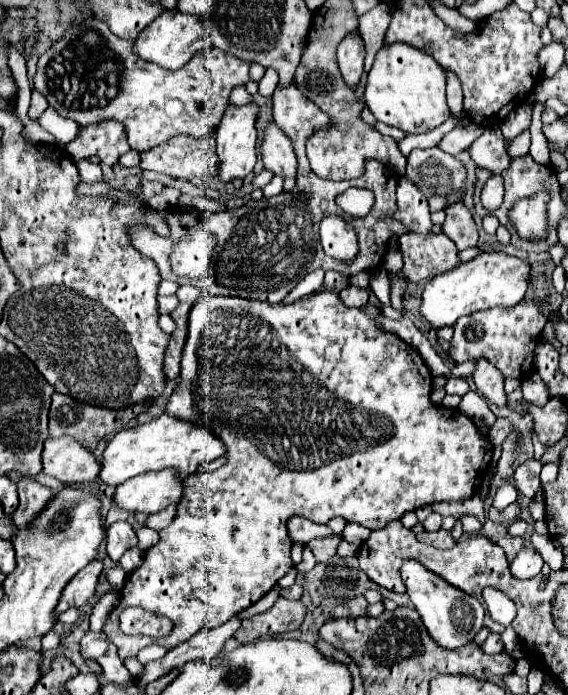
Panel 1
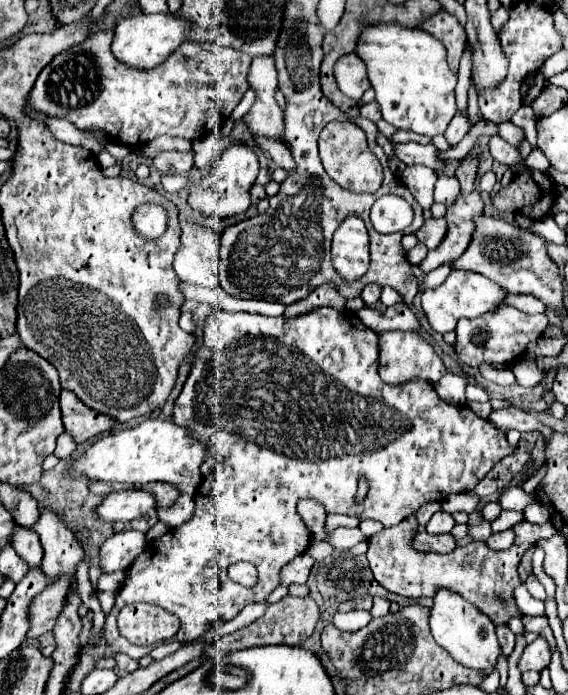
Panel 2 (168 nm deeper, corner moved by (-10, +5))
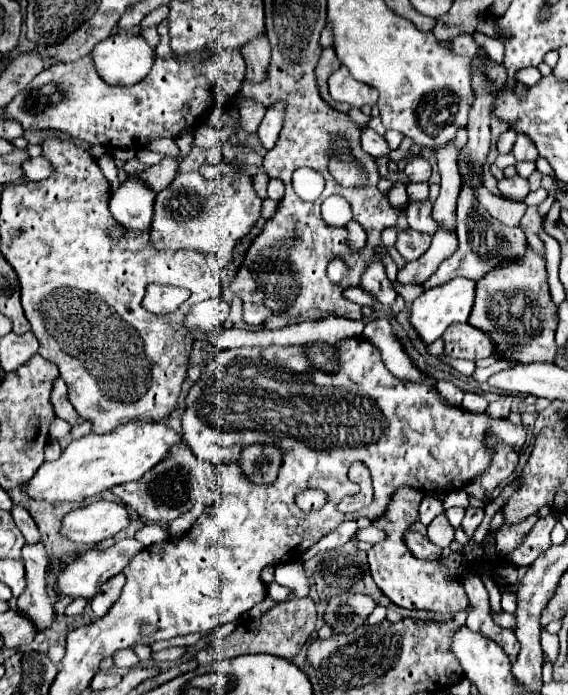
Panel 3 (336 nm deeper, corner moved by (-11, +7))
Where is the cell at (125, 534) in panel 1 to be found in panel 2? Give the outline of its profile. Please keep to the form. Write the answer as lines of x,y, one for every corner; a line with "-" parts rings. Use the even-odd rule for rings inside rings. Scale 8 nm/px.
123,530
113,534
101,544
101,568
103,572
115,572
131,566
135,556
145,548
145,534
137,530

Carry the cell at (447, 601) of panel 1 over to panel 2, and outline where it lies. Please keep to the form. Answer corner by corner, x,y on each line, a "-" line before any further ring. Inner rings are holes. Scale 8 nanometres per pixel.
439,588
433,596
429,626
437,644
443,646
459,664
481,670
485,674
489,674
495,668
495,660
501,654
499,642
495,636
495,624
485,612
475,608
469,600
463,600
463,596

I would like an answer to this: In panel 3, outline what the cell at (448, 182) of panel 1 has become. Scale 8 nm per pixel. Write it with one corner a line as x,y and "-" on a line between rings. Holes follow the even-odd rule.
368,126
362,128
360,142
362,142
362,150
368,152
370,156
386,156
386,154
390,152
384,136
378,136
378,134
376,134
372,128
368,128

